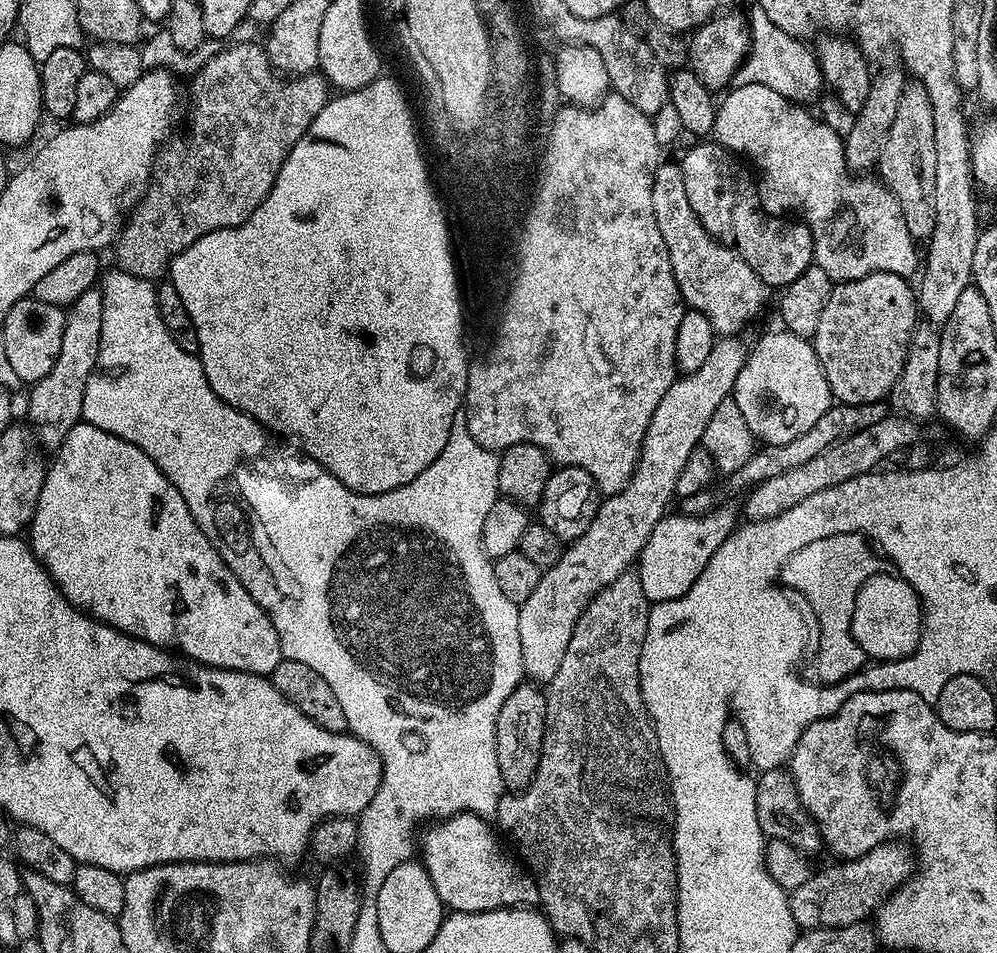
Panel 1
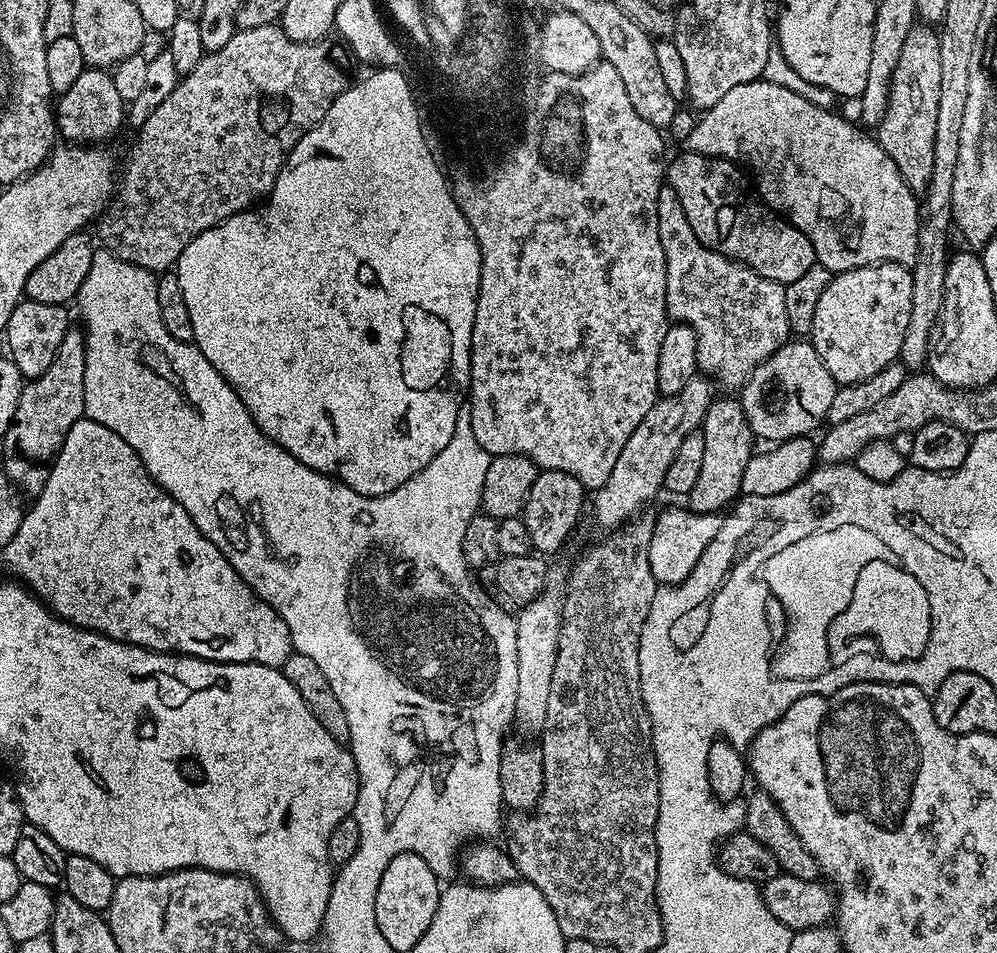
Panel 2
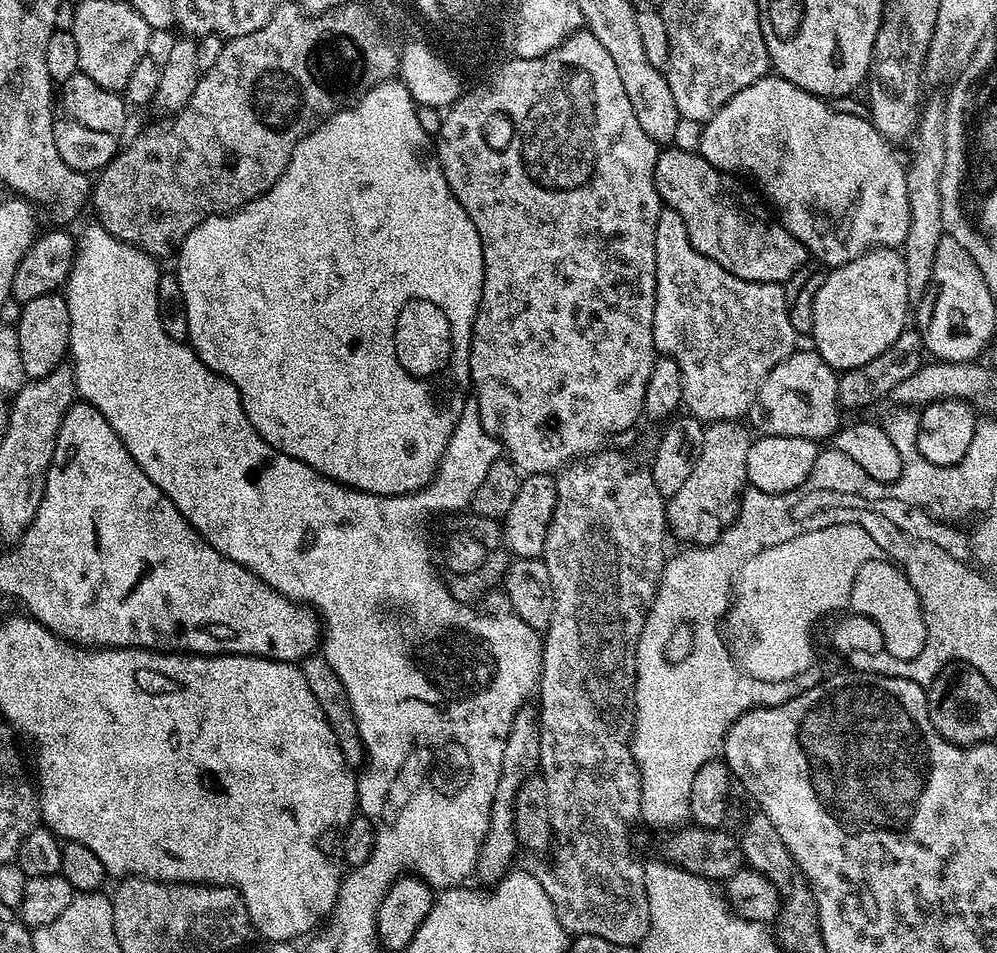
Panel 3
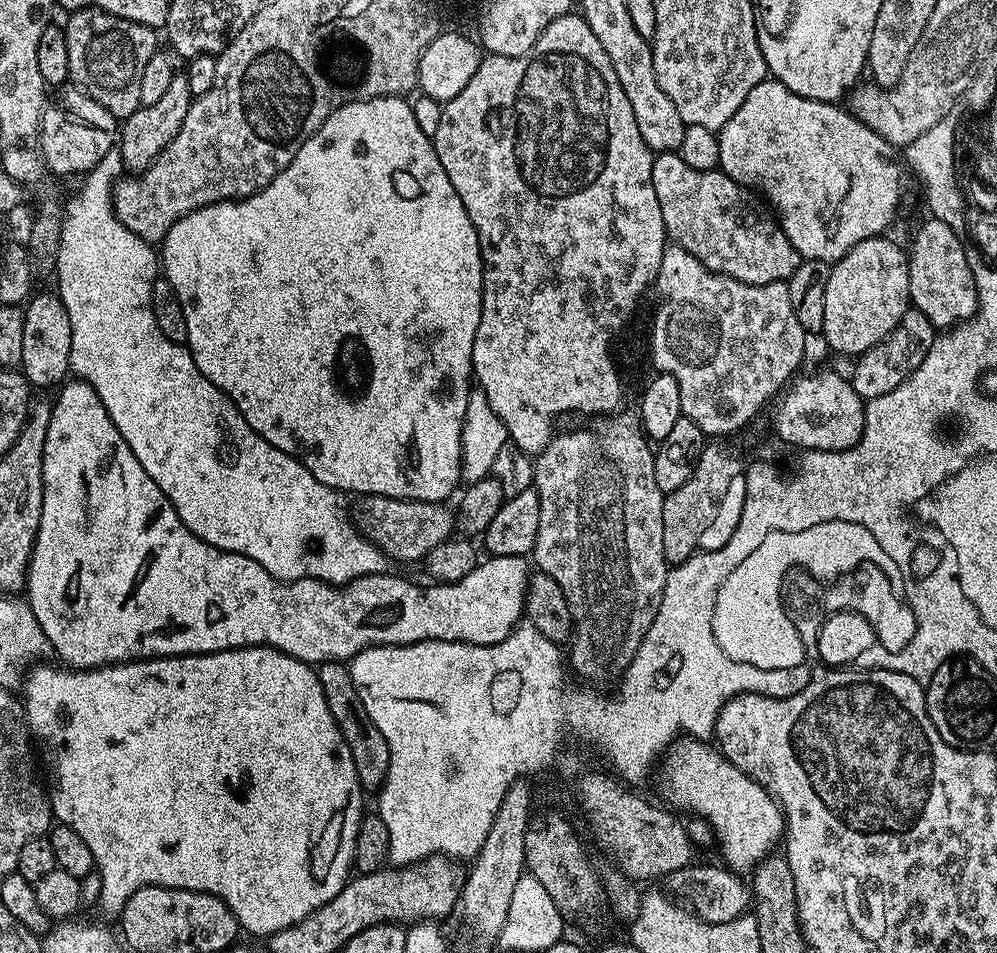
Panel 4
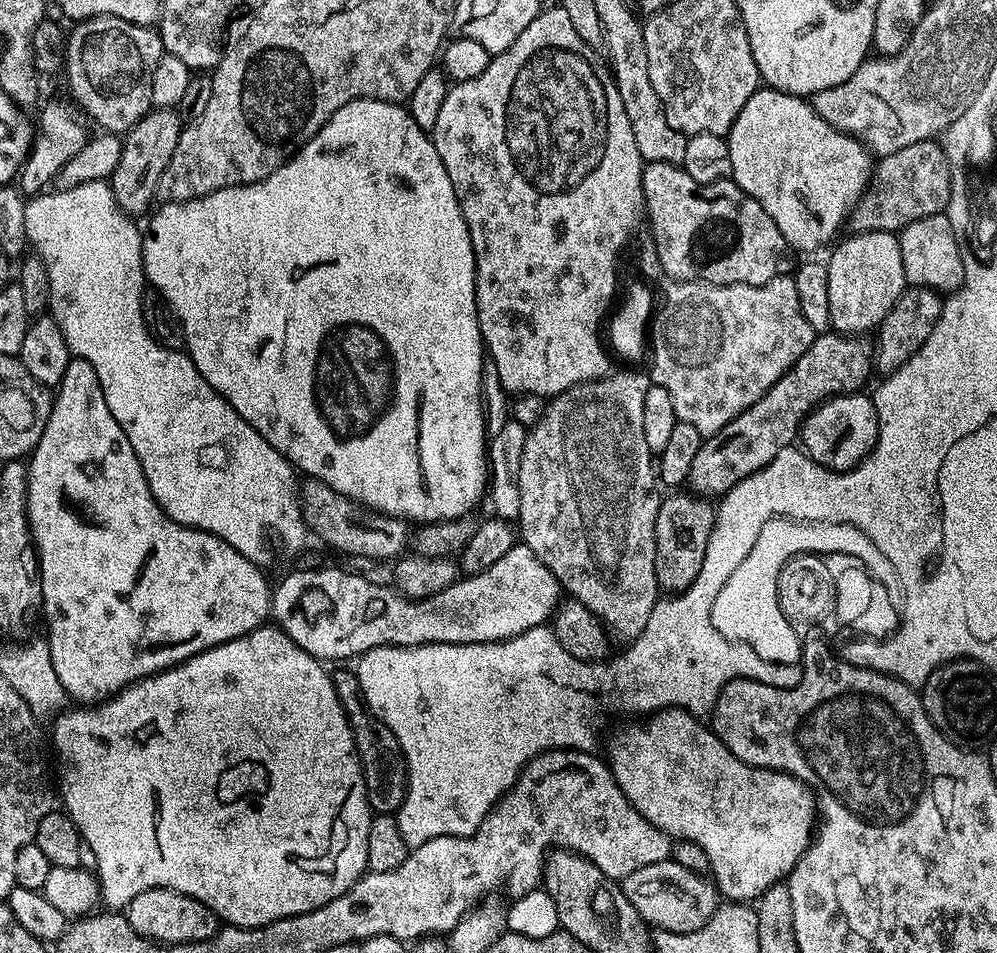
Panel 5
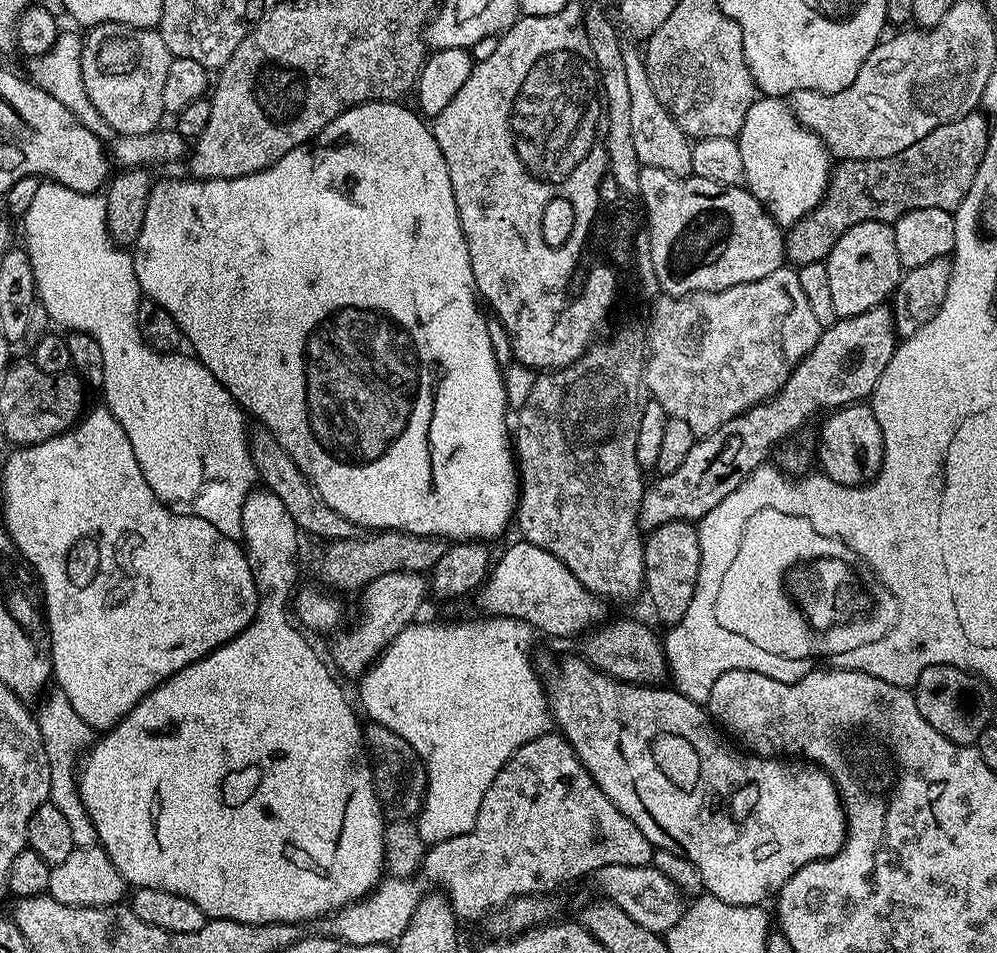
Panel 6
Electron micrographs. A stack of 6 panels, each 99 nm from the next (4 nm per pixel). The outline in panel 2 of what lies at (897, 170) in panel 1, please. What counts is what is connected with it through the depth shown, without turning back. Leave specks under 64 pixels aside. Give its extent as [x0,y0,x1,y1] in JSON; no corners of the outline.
[878,26,942,194]

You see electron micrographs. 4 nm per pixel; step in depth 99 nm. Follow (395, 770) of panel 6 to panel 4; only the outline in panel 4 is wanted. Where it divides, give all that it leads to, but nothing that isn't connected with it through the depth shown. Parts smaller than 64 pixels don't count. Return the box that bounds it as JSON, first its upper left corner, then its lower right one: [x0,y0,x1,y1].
[316,660,390,790]

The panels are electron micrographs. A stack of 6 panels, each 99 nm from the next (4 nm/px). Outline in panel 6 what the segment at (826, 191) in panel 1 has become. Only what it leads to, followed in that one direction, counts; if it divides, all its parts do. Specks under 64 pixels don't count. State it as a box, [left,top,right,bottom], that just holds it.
[738,96,834,226]

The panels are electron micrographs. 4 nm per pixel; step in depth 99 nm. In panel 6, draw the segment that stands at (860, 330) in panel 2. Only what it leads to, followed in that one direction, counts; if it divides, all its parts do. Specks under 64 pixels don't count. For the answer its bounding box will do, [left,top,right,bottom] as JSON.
[827,220,902,317]

